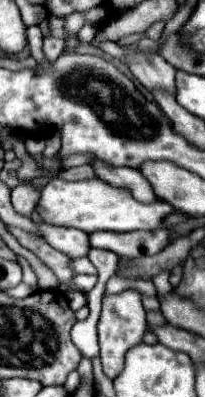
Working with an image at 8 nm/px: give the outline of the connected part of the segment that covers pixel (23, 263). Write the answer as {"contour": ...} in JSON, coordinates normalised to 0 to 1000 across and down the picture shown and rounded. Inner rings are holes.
{"contour":[[[88,645],[88,662],[112,678],[107,708],[137,720],[156,723],[161,730],[180,730],[185,728],[180,698],[156,683],[137,657],[122,650],[112,647],[102,650]]]}

